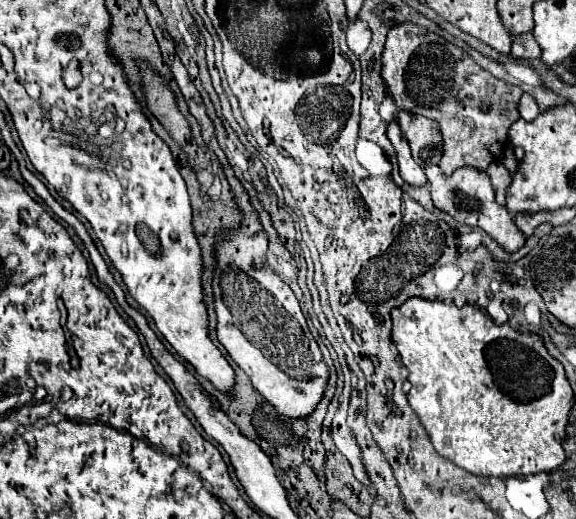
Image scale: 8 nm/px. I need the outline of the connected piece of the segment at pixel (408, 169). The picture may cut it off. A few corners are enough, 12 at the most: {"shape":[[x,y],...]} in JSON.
{"shape":[[396,118],[388,124],[388,138],[396,148],[400,176],[408,184],[428,182],[422,166],[412,160]]}

